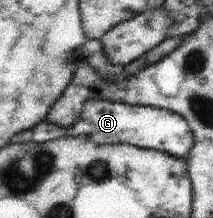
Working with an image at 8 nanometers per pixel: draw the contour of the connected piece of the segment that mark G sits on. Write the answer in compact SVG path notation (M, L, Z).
M90 99L84 104L80 118L68 128L43 120L33 128L32 141L38 144L62 137L85 137L96 144L130 144L157 150L187 160L194 146L194 134L180 114L151 106L114 103L106 99Z

